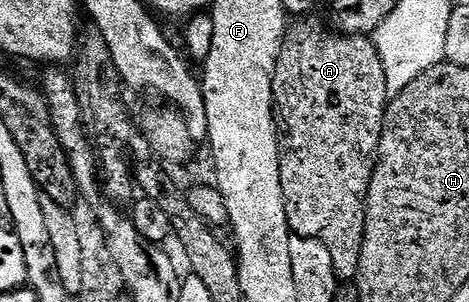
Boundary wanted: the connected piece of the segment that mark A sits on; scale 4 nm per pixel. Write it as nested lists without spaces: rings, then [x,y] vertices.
[[[311,19],[300,20],[296,25],[299,26],[296,29],[294,26],[283,38],[273,75],[277,121],[281,126],[279,170],[287,226],[294,236],[312,237],[325,243],[329,255],[333,255],[335,272],[340,278],[355,279],[359,276],[367,192],[379,156],[383,114],[389,104],[385,67],[370,36],[332,31],[326,24],[314,25]]]

